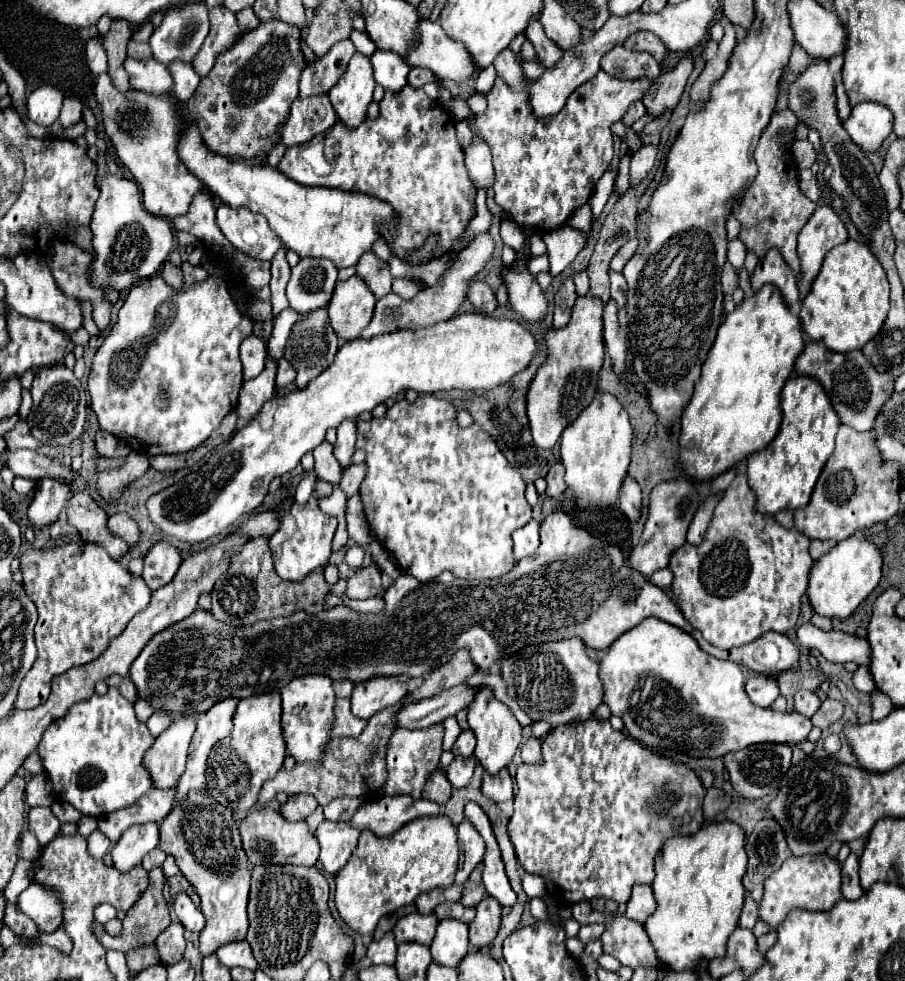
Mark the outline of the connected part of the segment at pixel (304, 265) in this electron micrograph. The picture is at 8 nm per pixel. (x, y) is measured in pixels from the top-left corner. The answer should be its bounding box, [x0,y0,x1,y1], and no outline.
[287,258,337,314]

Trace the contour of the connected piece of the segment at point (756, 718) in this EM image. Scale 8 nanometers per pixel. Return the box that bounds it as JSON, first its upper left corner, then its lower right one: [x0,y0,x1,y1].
[599,620,811,758]

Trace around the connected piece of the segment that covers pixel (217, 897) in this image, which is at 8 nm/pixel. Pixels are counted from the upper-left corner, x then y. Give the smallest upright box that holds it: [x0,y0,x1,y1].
[159,792,251,956]

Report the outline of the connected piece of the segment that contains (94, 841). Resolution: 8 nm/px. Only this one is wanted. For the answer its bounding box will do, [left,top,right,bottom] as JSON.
[87,830,111,860]

